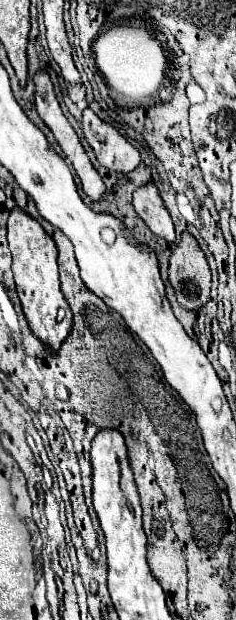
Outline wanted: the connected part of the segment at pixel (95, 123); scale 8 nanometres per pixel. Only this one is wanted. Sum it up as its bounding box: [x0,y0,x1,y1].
[80,105,140,173]

